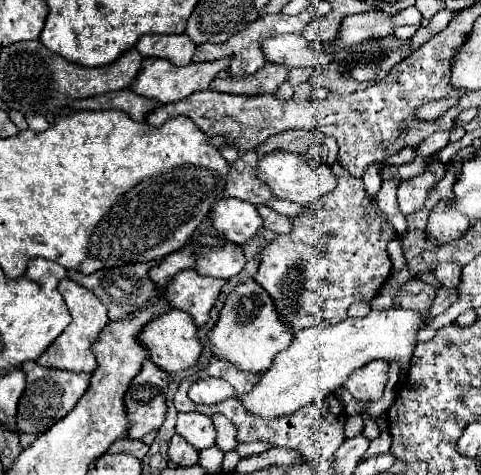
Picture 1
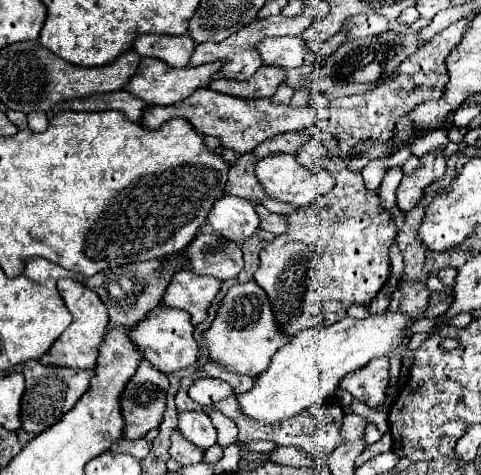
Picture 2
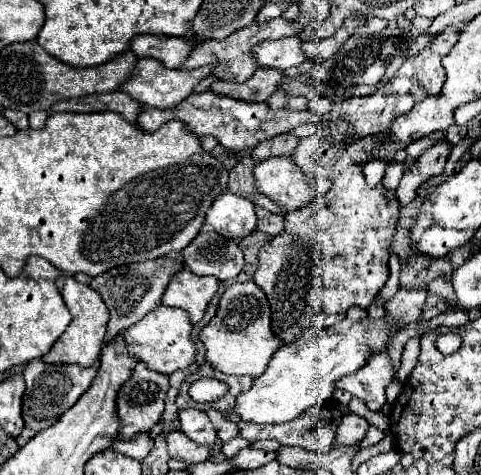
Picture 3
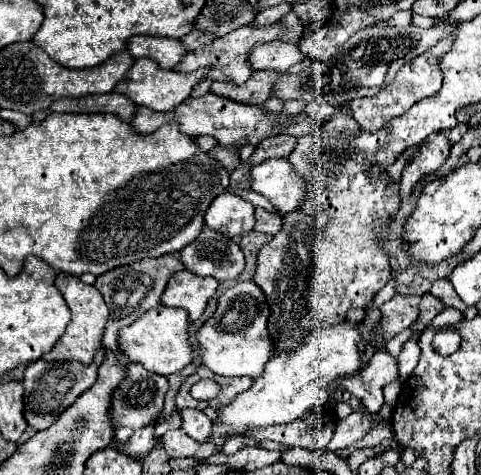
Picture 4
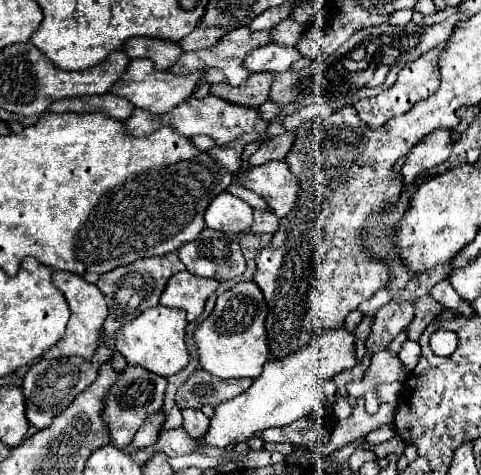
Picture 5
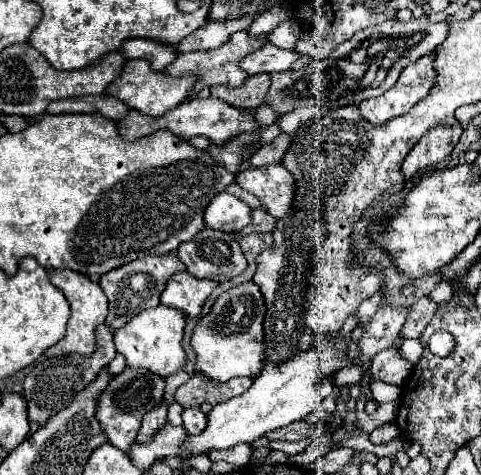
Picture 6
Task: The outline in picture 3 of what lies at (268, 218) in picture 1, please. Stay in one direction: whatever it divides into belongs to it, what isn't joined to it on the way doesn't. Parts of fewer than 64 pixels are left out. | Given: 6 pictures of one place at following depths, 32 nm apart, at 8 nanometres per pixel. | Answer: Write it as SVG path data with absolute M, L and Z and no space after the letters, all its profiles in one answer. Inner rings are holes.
M256 206L256 216L258 216L258 230L274 234L274 236L284 232L284 216L282 214L272 214L272 212Z

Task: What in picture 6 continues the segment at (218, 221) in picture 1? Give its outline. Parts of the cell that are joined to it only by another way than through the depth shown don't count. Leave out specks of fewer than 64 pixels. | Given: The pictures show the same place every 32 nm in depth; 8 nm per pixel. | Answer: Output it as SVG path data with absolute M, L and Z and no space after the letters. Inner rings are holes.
M220 192L212 198L204 212L208 228L222 230L228 234L244 230L252 220L252 208L228 192Z

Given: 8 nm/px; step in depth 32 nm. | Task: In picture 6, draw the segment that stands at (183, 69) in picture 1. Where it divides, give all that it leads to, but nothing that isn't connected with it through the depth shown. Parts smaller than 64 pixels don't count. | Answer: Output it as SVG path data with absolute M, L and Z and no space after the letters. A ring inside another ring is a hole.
M128 60L124 66L124 72L118 76L118 80L114 84L110 84L106 94L116 96L122 102L128 102L130 108L140 110L148 116L162 116L188 98L188 92L194 88L194 82L196 82L196 76L192 76L192 74L174 78L166 72L154 72L150 68L148 60Z

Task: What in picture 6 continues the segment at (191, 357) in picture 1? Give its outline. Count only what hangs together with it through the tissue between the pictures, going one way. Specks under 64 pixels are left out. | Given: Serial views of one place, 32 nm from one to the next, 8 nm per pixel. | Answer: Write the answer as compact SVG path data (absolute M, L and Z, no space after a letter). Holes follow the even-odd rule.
M160 304L152 310L140 312L124 328L116 330L114 344L116 350L126 358L126 364L130 368L144 368L152 374L168 378L170 374L178 372L186 364L186 352L182 346L184 326L186 326L186 316L180 310Z

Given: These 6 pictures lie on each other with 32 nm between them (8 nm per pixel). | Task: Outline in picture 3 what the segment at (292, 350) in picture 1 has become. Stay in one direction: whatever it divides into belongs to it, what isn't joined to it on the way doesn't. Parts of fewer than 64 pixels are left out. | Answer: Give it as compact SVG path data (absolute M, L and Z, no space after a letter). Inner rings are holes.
M390 316L364 318L356 322L344 318L340 324L330 328L310 328L302 332L294 344L282 346L272 356L264 374L254 380L254 386L248 392L242 392L236 398L234 412L226 414L226 418L232 422L246 420L258 424L280 424L300 416L312 406L328 402L342 376L356 372L372 356L388 352L392 338L398 334L396 322L398 320Z

